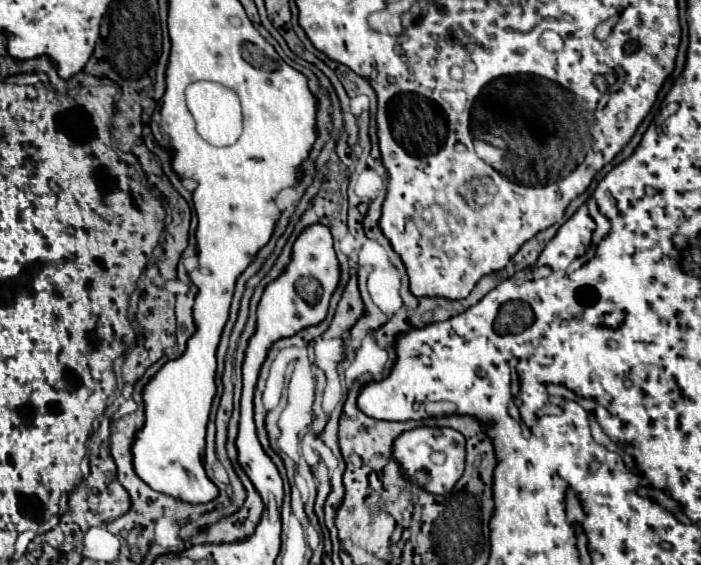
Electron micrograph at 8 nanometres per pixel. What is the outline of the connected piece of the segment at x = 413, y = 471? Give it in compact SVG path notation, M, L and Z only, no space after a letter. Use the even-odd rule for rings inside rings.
M417 427L417 429L401 433L397 437L397 441L393 441L393 459L397 461L403 479L407 479L413 485L425 489L427 493L445 495L445 493L449 493L453 489L453 485L463 475L463 467L465 467L465 437L459 431L447 429L447 427ZM433 451L445 453L447 461L443 465L433 463L433 459L431 459Z

